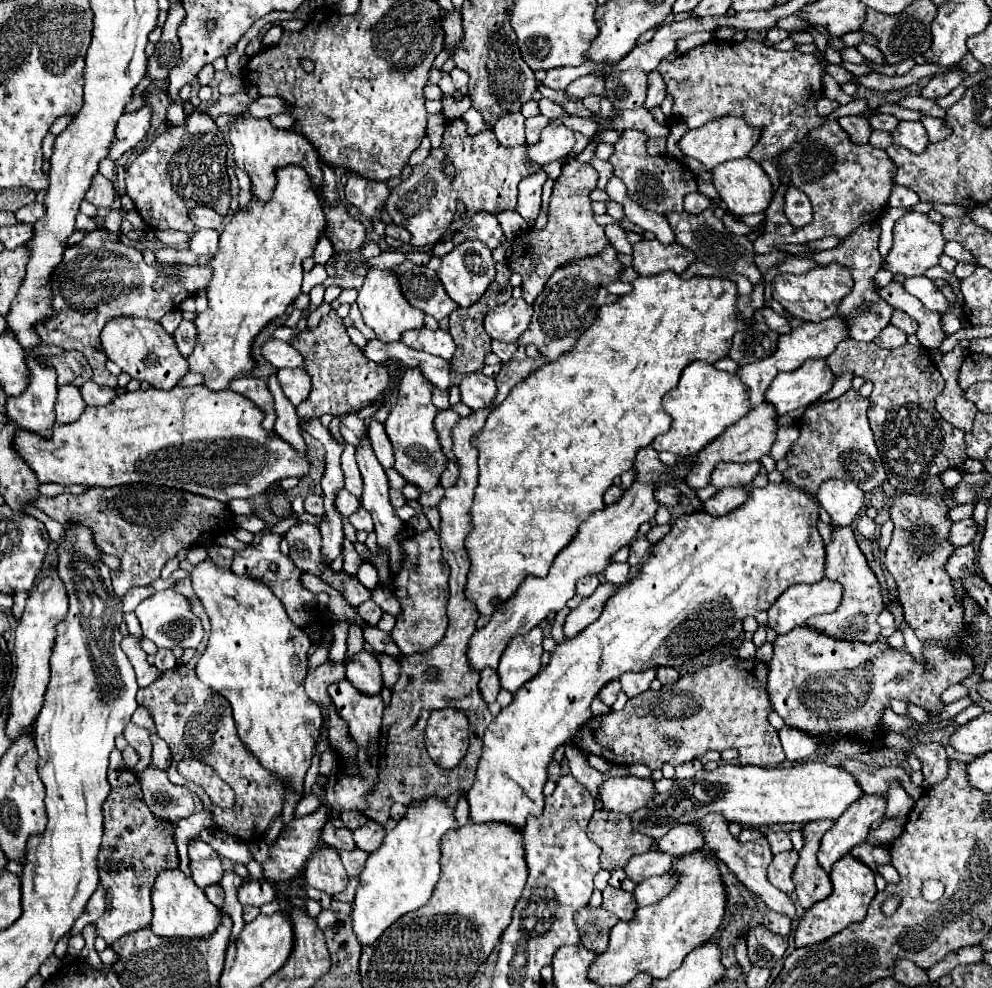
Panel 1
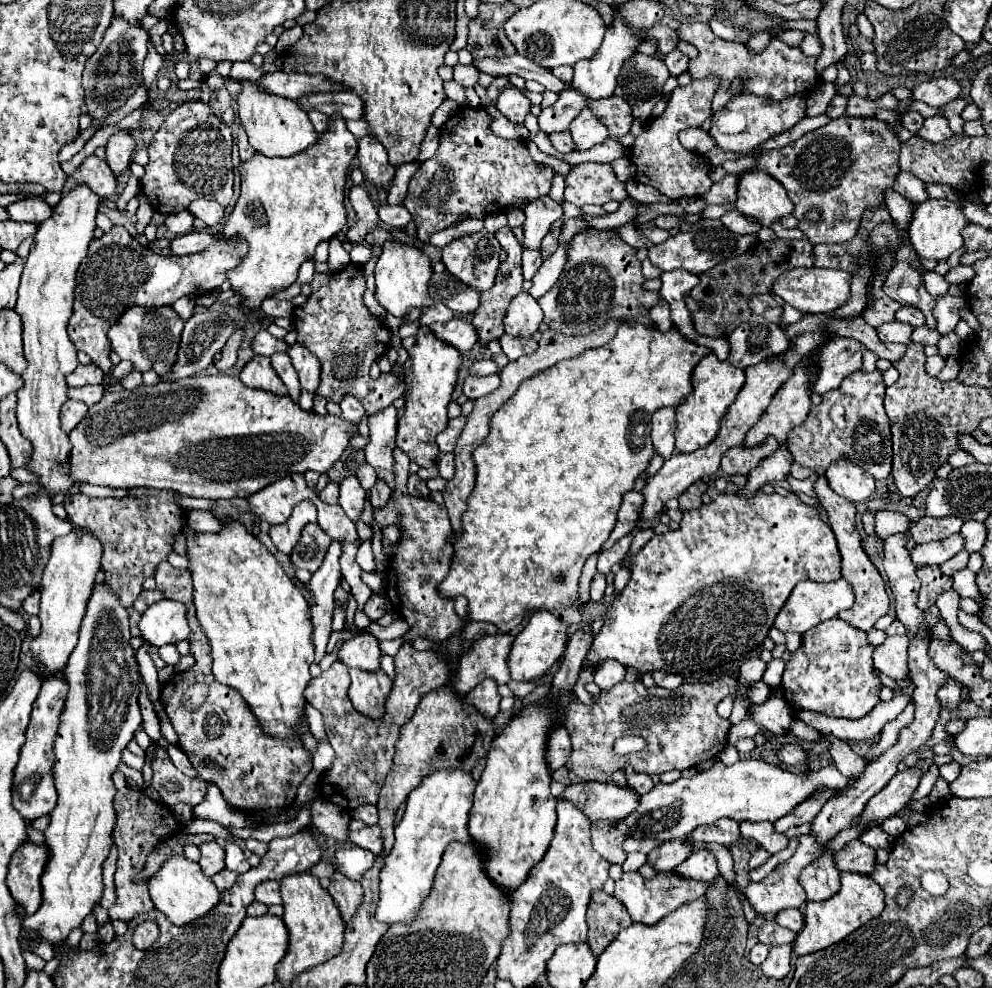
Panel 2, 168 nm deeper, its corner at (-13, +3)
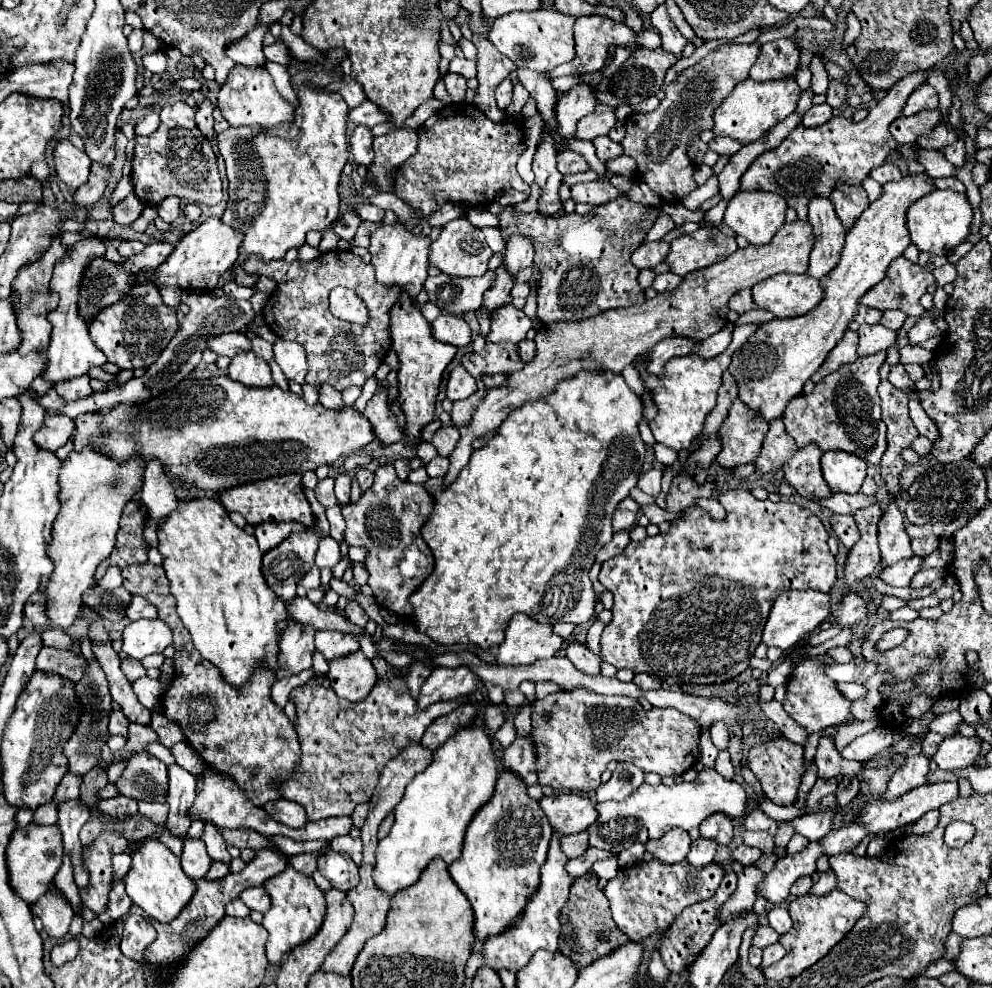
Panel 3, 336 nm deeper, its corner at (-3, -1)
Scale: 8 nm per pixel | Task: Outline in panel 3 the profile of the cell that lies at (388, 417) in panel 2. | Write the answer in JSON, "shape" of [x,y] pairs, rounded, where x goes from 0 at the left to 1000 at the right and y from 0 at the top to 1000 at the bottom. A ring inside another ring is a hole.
{"shape":[[[382,394],[374,402],[374,406],[370,408],[370,414],[368,414],[366,420],[376,430],[376,438],[386,448],[386,452],[392,452],[392,450],[406,444],[406,436],[402,434],[398,420],[390,412],[390,398],[386,394]]]}

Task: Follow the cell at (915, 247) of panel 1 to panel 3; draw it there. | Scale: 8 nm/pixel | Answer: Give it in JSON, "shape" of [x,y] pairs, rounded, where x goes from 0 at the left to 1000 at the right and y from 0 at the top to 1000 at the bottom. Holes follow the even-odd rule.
{"shape":[[[943,191],[936,197],[924,201],[914,214],[914,232],[918,238],[918,246],[924,248],[930,256],[941,258],[955,258],[967,246],[973,244],[977,238],[977,228],[981,224],[981,212],[971,195],[963,193],[949,193]]]}

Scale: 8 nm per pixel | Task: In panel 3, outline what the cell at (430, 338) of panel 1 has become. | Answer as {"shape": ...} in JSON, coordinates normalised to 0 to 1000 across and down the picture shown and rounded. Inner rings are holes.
{"shape":[[[447,317],[436,325],[434,333],[436,333],[436,341],[447,347],[459,351],[471,351],[475,347],[475,335],[473,329],[467,325],[467,321]]]}

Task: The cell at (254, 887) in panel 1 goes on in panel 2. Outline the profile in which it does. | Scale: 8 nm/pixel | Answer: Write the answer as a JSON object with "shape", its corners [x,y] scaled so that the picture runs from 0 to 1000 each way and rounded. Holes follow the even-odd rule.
{"shape":[[[265,892],[257,898],[257,912],[265,916],[277,916],[283,914],[283,902],[281,892]]]}

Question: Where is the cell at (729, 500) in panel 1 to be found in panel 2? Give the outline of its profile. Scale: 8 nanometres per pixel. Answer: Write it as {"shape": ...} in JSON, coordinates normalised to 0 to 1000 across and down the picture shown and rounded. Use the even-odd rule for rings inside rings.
{"shape":[[[785,448],[783,456],[779,461],[775,461],[775,465],[771,465],[771,469],[765,469],[755,479],[755,487],[753,487],[753,491],[749,493],[747,499],[759,501],[771,489],[791,487],[795,483],[795,479],[797,479],[797,469],[799,469],[799,463],[795,461],[793,448]]]}

